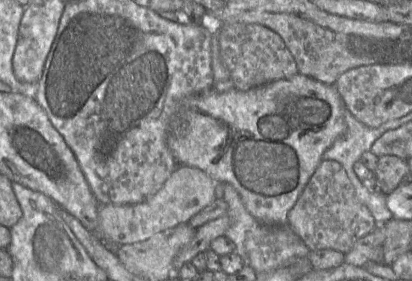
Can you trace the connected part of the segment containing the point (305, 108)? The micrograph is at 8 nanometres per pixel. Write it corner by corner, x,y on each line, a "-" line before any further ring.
297,73
289,79
274,81
246,91
236,89
224,93
208,91
204,94
193,95
186,98
170,121
167,145
178,165
188,165
199,168
214,181
231,184
240,195
247,211
256,219
256,221
269,225
287,225
288,212
295,205
311,176
323,160
324,152
336,139
345,133
345,110
345,106
335,85
326,84
306,75

